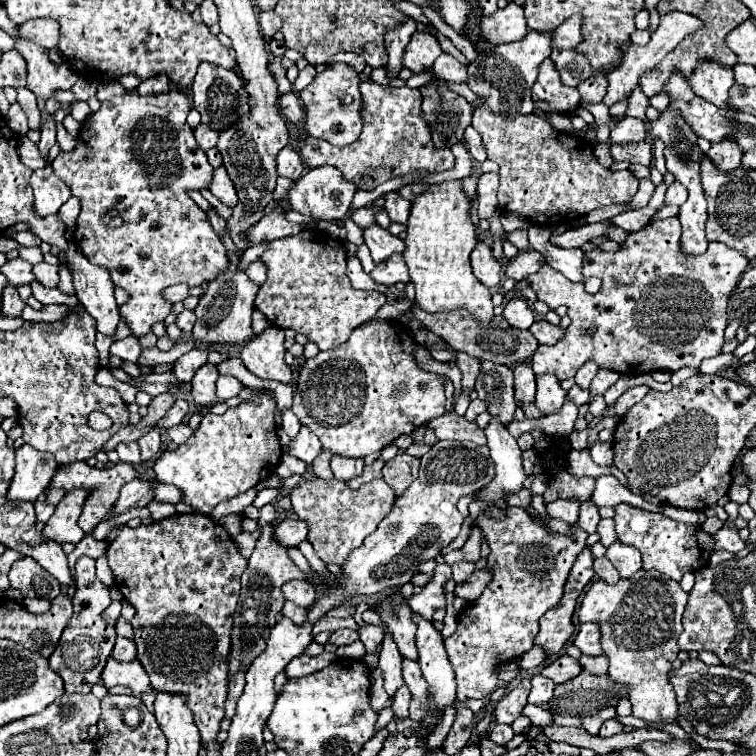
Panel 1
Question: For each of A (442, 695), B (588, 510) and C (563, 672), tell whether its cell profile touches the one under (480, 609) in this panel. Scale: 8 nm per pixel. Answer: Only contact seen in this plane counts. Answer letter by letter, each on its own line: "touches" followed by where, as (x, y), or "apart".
A: touches (452, 667)
B: touches (581, 530)
C: apart

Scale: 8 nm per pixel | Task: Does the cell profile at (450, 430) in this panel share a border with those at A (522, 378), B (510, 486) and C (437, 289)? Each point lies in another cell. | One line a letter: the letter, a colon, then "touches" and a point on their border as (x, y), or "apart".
A: apart
B: touches (484, 436)
C: apart

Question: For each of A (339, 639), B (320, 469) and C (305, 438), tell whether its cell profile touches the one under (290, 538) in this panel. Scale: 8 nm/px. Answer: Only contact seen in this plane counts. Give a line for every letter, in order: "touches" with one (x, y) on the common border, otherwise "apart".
A: apart
B: apart
C: apart

